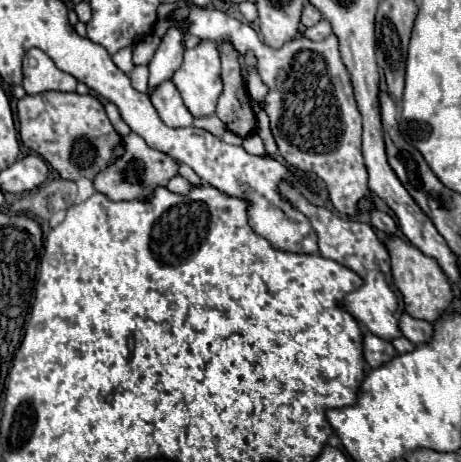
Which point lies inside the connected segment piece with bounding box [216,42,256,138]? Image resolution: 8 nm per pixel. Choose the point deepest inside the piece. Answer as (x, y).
(234, 110)

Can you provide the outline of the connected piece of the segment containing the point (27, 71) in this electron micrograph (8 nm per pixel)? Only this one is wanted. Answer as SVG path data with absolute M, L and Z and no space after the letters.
M30 48L22 60L22 86L26 94L40 94L46 90L74 92L78 80L56 68L56 64L38 48Z

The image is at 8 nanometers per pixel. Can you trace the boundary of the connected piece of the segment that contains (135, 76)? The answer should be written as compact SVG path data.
M136 66L130 74L130 80L138 92L146 92L148 90L148 66Z

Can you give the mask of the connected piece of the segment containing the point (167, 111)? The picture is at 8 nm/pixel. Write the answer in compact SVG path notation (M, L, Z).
M164 80L162 84L158 84L150 94L150 102L166 126L172 126L172 128L192 126L194 116L186 110L172 80Z

